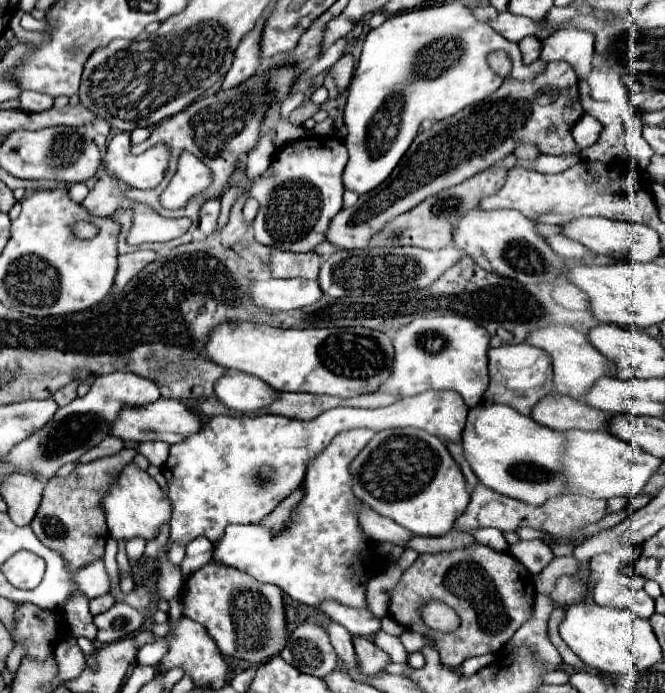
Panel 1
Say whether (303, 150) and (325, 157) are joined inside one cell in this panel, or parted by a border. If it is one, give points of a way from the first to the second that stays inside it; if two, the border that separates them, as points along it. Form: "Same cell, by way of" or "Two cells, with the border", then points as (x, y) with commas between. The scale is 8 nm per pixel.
Same cell, by way of (312, 160)

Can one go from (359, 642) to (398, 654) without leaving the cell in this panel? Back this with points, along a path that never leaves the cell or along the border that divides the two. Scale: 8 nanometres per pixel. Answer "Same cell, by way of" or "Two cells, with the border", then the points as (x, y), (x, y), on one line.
Two cells, with the border (372, 637), (374, 643), (378, 645), (378, 647), (380, 647), (382, 651), (385, 651), (390, 656), (391, 662)

